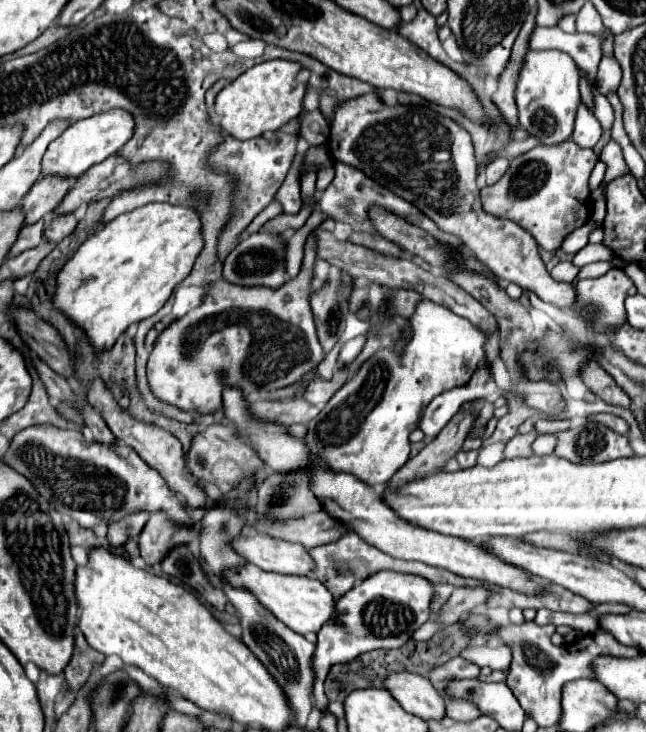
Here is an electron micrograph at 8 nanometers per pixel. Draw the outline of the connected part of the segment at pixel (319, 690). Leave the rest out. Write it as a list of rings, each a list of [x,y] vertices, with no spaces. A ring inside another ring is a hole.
[[[380,570],[358,582],[352,590],[348,590],[336,602],[336,612],[342,624],[326,624],[318,632],[318,644],[312,656],[316,708],[322,712],[328,706],[324,694],[324,680],[330,666],[354,660],[356,656],[370,650],[400,648],[412,638],[414,630],[418,630],[430,618],[432,596],[434,590],[428,580],[424,580],[422,576],[402,574],[394,570]]]

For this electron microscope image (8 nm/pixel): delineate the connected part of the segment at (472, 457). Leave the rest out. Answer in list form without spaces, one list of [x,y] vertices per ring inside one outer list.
[[[460,450],[458,456],[456,456],[456,460],[458,460],[458,464],[460,464],[462,470],[476,466],[476,458],[478,458],[478,452],[476,450],[470,450],[470,452],[462,452]]]

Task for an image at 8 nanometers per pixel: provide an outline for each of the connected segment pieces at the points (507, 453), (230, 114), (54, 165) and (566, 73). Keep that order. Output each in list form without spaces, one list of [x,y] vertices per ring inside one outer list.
[[[534,432],[524,434],[524,436],[514,436],[504,450],[504,458],[522,458],[522,456],[532,456],[530,452],[530,444],[536,438]]]
[[[280,58],[260,62],[246,70],[216,96],[216,110],[222,114],[222,130],[240,140],[248,140],[262,136],[264,132],[276,132],[288,120],[298,118],[306,94],[306,84],[296,80],[300,70],[302,66],[298,62]]]
[[[124,110],[114,112],[102,112],[92,118],[78,120],[70,128],[66,128],[56,140],[50,142],[44,158],[42,158],[42,174],[40,176],[56,176],[56,178],[78,178],[88,168],[100,164],[108,156],[116,154],[134,132],[134,118],[126,114]]]
[[[528,50],[516,80],[516,106],[520,112],[520,126],[542,144],[558,144],[570,138],[574,128],[574,114],[580,102],[580,72],[576,62],[560,50]]]

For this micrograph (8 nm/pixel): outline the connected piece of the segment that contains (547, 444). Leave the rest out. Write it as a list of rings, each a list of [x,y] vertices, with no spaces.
[[[544,434],[544,436],[538,436],[538,438],[534,440],[534,444],[532,444],[532,452],[534,452],[536,456],[552,454],[552,452],[554,452],[554,446],[556,446],[556,438]]]

